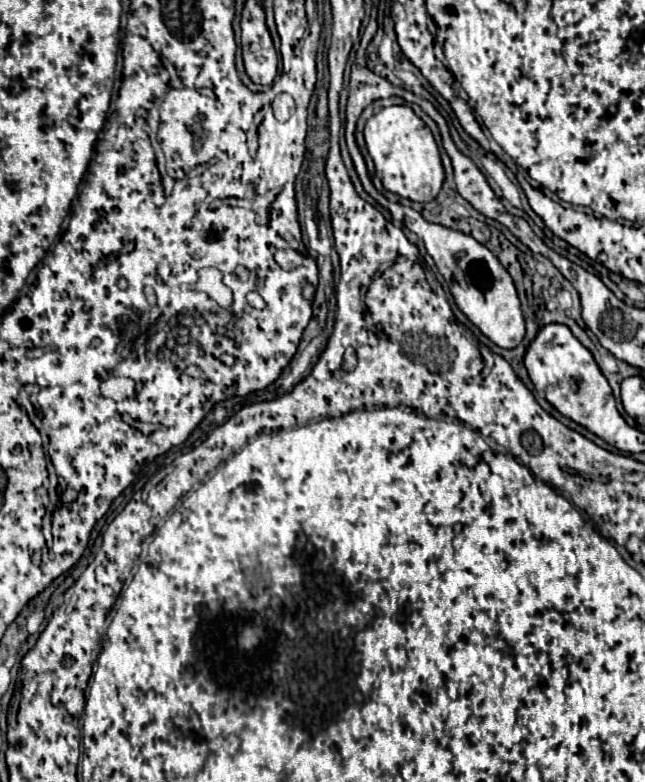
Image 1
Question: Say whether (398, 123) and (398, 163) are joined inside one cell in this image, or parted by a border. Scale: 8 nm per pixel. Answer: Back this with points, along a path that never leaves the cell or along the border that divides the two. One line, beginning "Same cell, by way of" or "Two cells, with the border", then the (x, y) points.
Same cell, by way of (405, 143)

